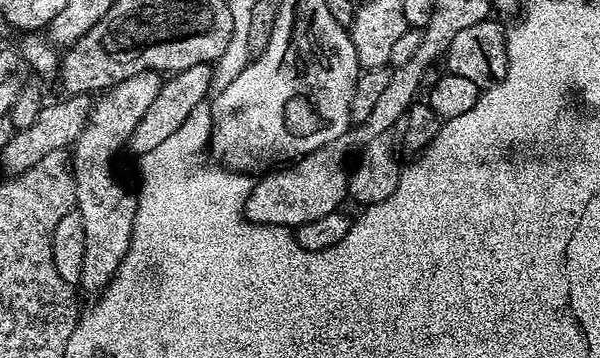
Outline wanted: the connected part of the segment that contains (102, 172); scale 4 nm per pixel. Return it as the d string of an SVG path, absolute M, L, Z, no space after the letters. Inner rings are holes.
M149 70L136 76L128 76L120 84L111 86L101 95L99 102L90 107L90 119L84 132L72 147L72 173L76 188L76 209L84 220L84 272L81 289L105 290L115 272L120 268L124 256L130 250L130 237L138 207L135 191L122 183L114 167L114 157L122 145L133 139L144 112L152 108L156 96L162 90L164 78L159 71Z

